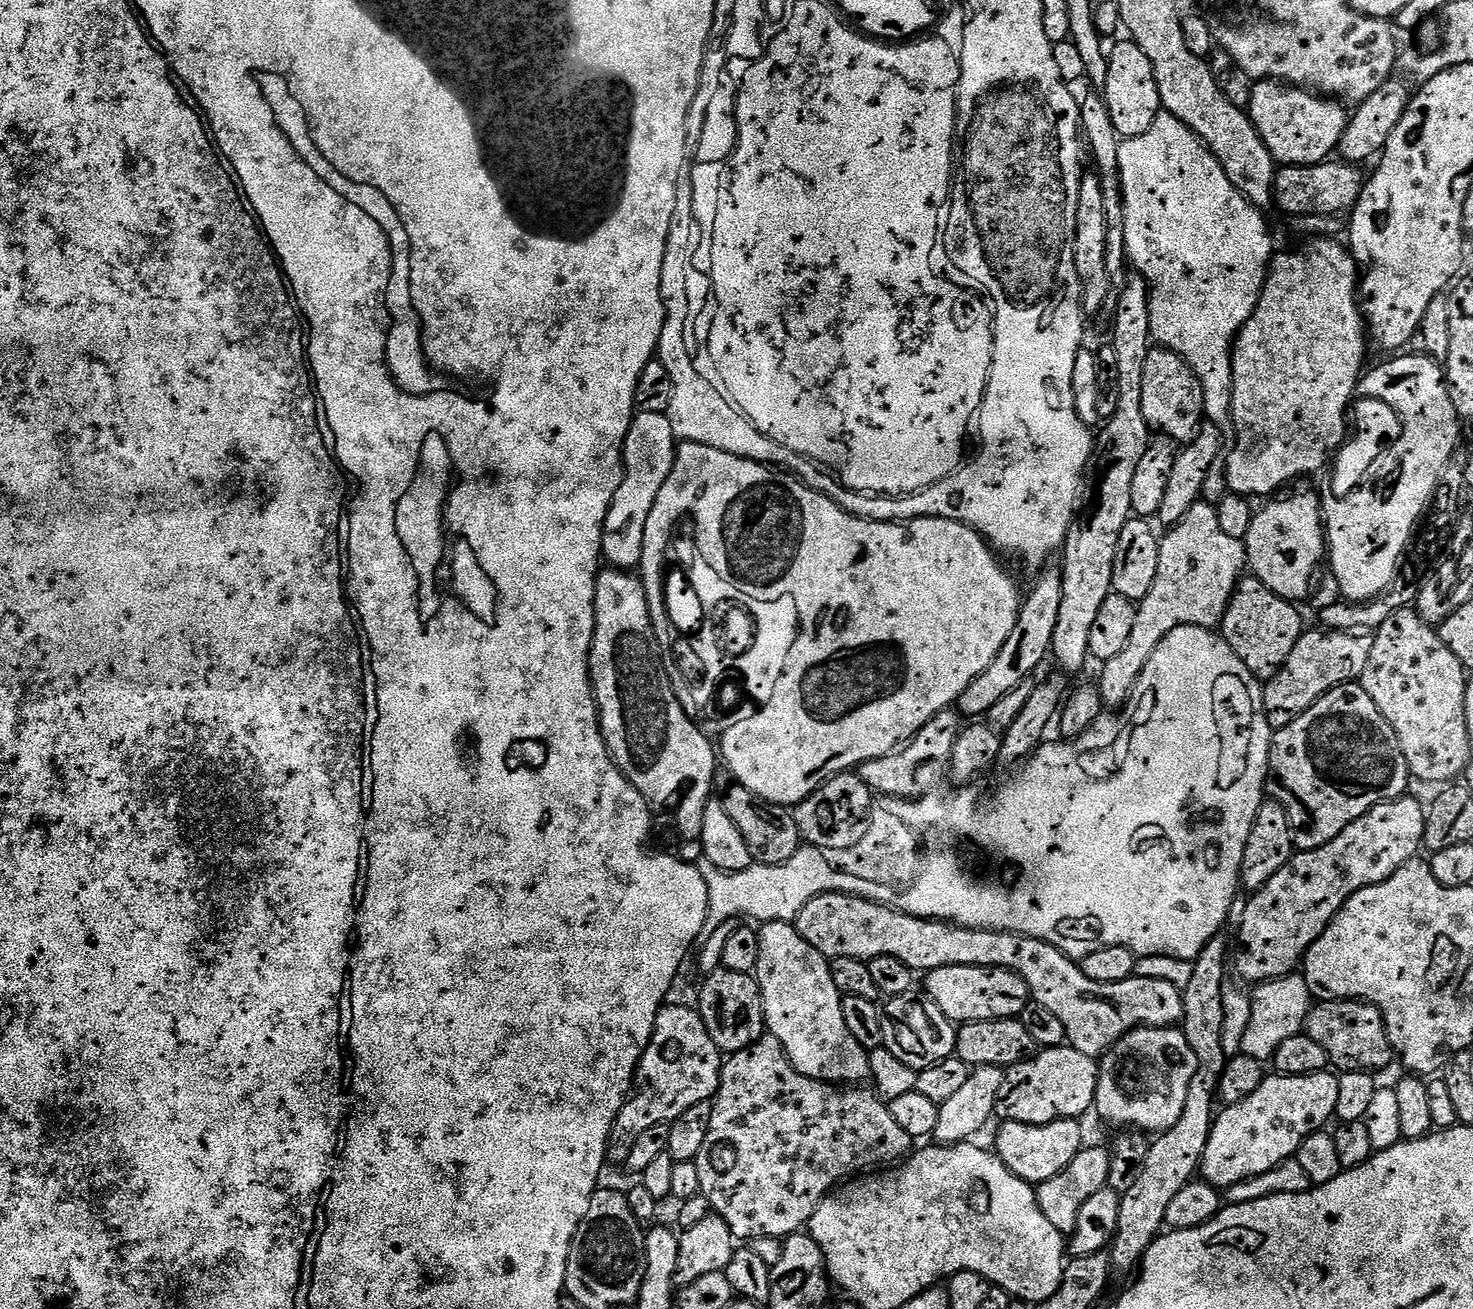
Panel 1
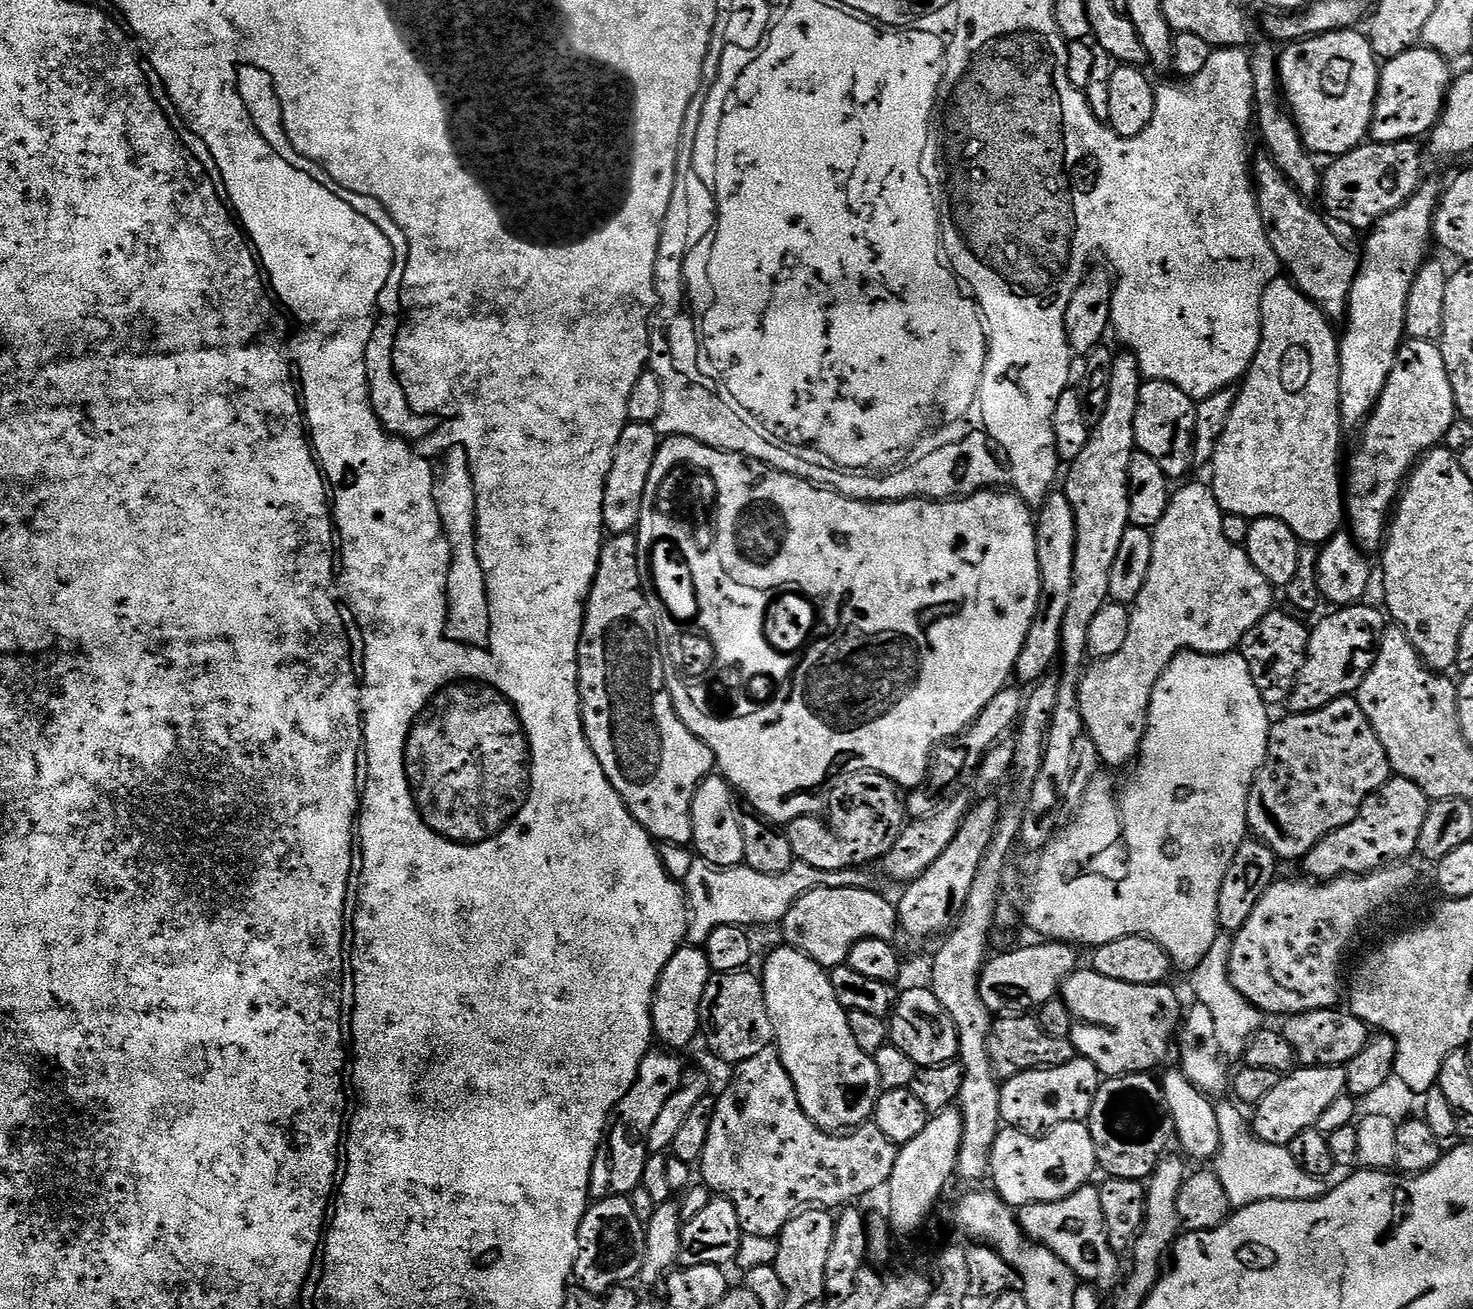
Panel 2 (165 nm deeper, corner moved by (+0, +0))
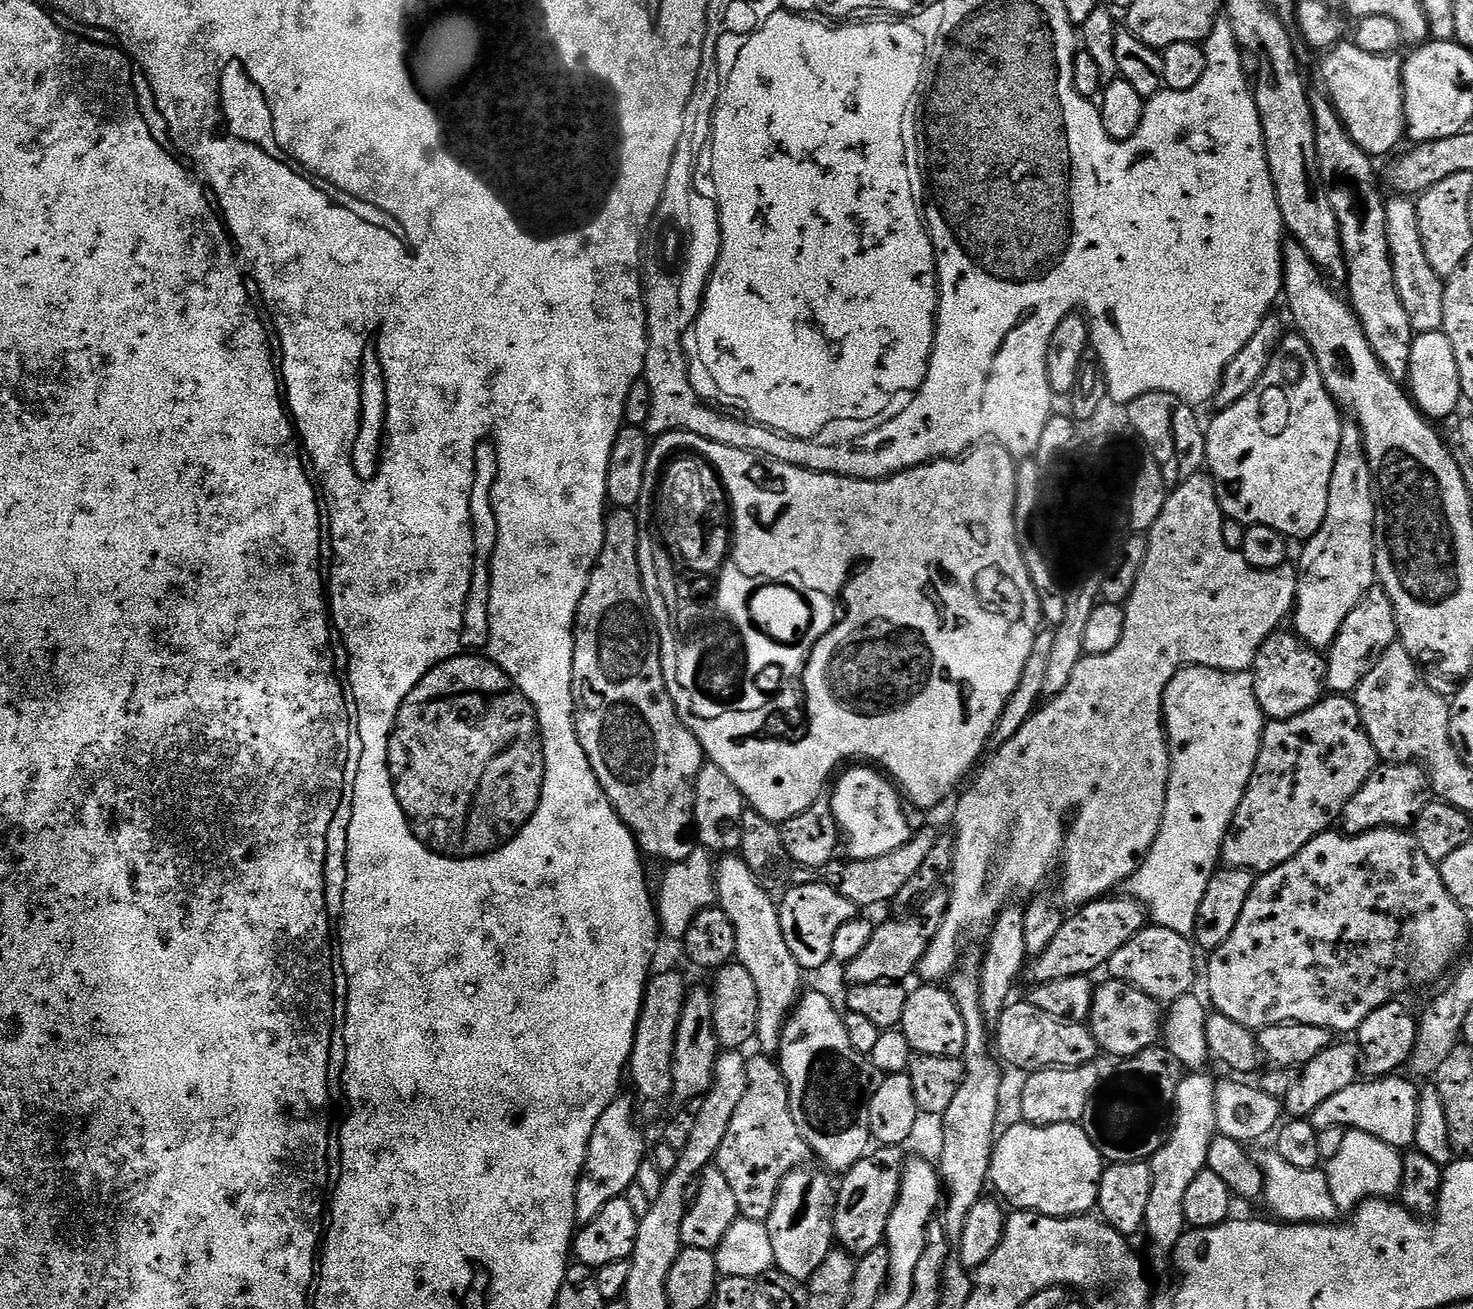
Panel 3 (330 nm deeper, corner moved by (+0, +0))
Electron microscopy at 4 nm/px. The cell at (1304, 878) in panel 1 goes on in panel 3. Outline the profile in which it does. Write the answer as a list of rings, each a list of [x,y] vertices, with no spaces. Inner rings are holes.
[[[1415,762],[1381,763],[1372,771],[1362,790],[1358,790],[1358,794],[1354,794],[1350,802],[1346,802],[1342,817],[1343,831],[1349,836],[1357,836],[1379,828],[1411,829],[1418,814],[1422,814],[1422,810],[1426,810],[1426,806],[1432,803],[1433,799],[1432,783],[1421,765]]]

